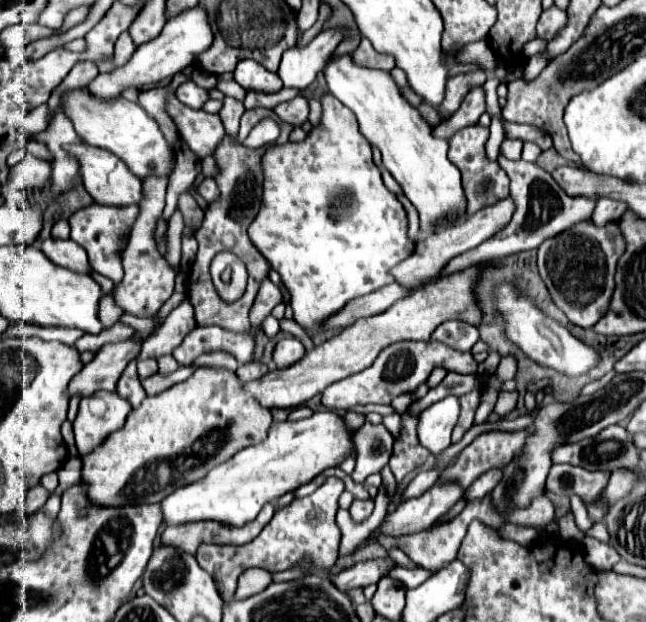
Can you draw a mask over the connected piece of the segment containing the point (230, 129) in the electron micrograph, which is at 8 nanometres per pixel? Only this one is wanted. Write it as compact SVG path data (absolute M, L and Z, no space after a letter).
M224 98L224 106L220 110L220 118L224 122L226 134L230 134L232 138L238 134L238 124L240 124L240 116L244 114L244 104L234 100L234 98Z

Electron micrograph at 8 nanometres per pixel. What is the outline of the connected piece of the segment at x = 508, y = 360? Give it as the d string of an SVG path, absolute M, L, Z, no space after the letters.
M514 354L502 356L502 362L500 362L496 372L498 372L500 380L512 380L516 376L516 372L518 372L518 360L516 360L516 356Z

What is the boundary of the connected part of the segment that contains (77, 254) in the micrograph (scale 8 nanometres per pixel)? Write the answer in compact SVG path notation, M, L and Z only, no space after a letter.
M48 238L48 240L42 242L40 248L44 250L44 254L52 262L56 262L64 268L70 268L70 270L76 270L76 272L82 272L82 274L90 274L90 270L92 270L88 256L86 256L86 250L72 240Z

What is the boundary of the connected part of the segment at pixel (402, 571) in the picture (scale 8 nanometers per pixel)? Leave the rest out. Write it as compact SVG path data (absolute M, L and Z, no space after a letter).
M396 568L396 570L392 570L392 574L390 574L390 578L400 578L408 588L416 588L416 586L420 586L424 580L428 580L428 576L430 576L430 572L426 572L426 570L420 570L420 568Z

